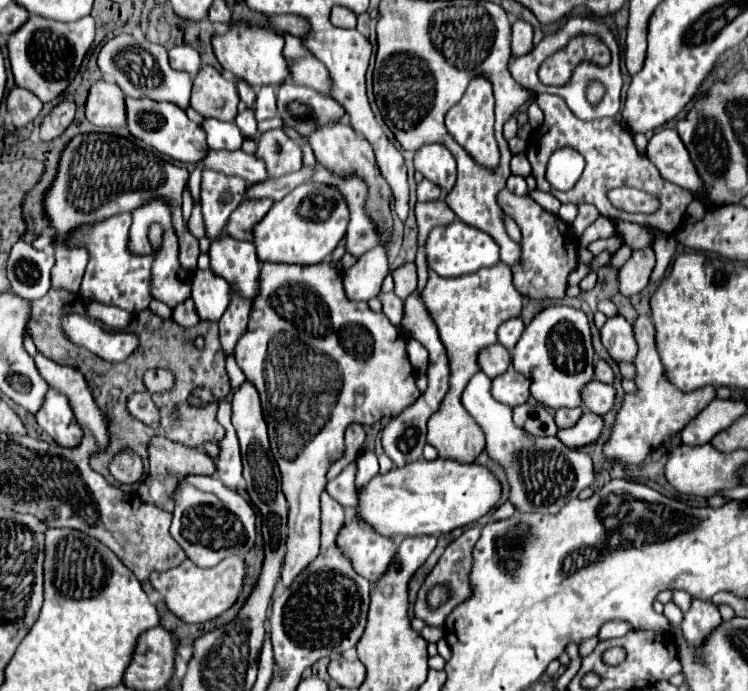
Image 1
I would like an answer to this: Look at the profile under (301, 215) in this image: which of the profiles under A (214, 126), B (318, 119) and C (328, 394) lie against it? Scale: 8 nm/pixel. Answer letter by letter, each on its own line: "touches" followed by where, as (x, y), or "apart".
A: apart
B: apart
C: touches (295, 265)

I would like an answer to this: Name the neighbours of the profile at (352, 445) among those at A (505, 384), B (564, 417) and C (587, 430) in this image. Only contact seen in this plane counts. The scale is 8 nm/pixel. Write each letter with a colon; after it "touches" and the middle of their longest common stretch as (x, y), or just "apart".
A: apart
B: apart
C: apart

